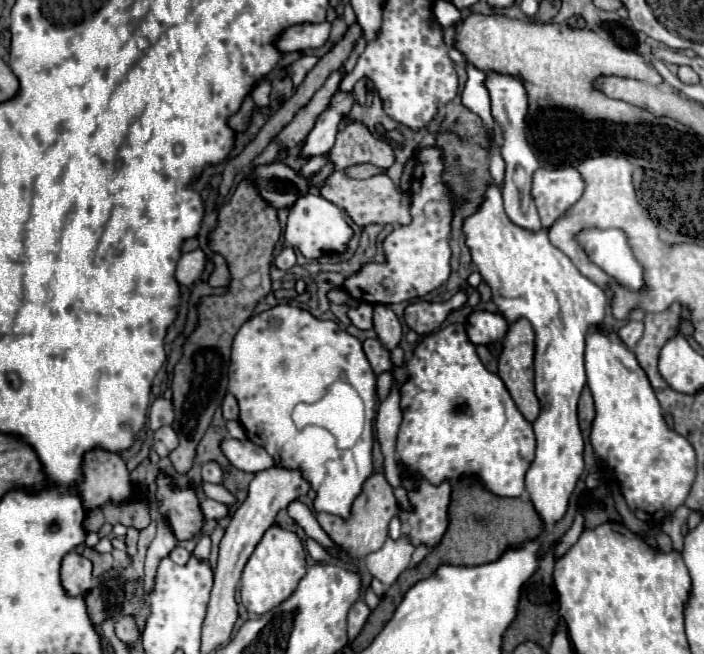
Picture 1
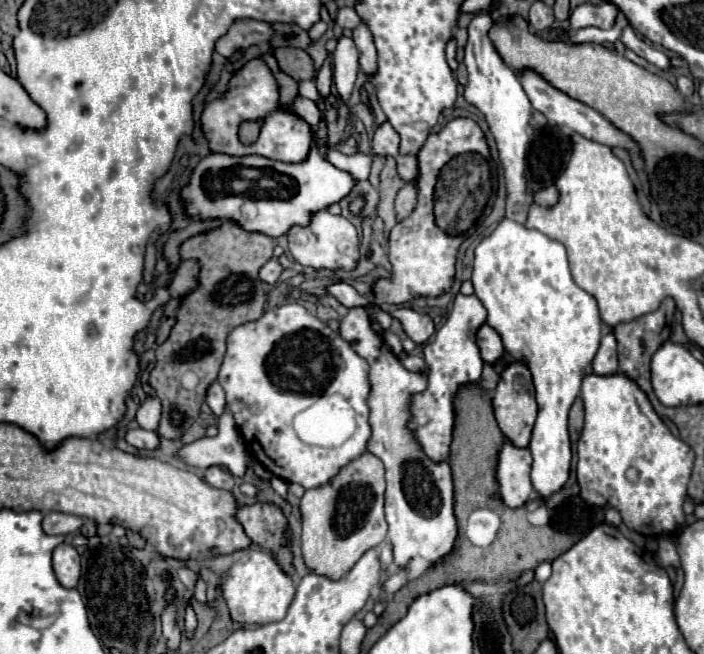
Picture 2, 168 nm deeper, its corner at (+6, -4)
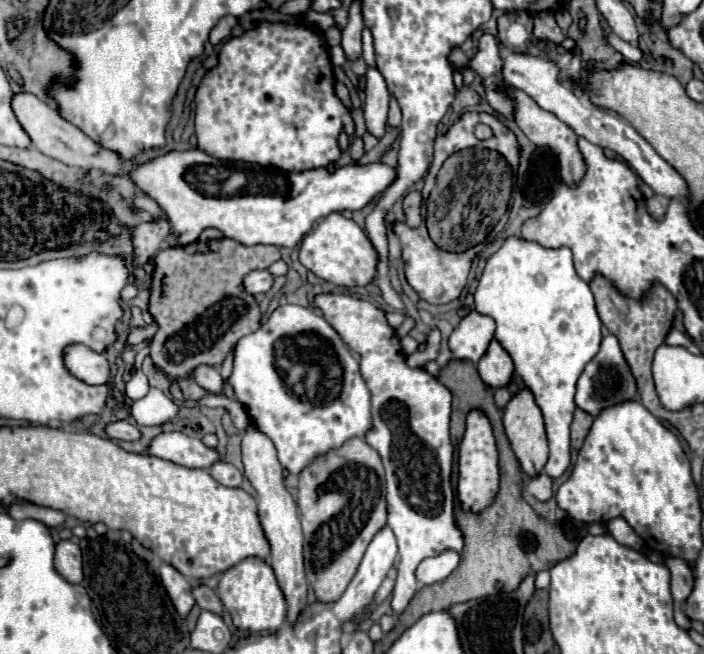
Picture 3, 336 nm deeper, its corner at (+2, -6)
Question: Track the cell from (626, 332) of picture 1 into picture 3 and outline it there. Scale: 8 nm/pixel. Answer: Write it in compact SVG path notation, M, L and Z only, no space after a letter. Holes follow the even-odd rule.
M608 335L602 339L598 355L586 365L586 369L582 371L582 375L578 379L578 391L574 397L576 407L580 407L596 417L604 407L608 407L612 403L622 403L622 401L634 399L634 397L636 397L636 381L620 351L618 339L614 335Z

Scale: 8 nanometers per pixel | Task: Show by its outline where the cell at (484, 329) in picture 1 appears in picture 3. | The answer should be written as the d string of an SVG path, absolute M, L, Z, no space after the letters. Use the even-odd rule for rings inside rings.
M492 339L488 351L484 353L484 357L478 363L480 377L484 379L484 383L488 383L492 389L496 389L496 387L508 385L512 371L514 371L514 363L512 363L510 355L502 349L502 345L496 339Z

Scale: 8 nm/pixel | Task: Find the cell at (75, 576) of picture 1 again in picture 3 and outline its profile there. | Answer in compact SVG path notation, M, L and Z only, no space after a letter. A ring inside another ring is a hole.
M60 541L56 545L56 555L54 555L54 567L56 571L70 583L80 583L82 581L82 553L80 547L72 541Z

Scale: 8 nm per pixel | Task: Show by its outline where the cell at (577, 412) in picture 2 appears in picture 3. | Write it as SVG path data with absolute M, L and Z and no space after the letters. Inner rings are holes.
M576 409L574 413L574 421L572 421L572 427L570 427L570 433L572 433L572 447L574 449L580 449L588 431L590 431L590 425L592 425L594 417L582 409Z

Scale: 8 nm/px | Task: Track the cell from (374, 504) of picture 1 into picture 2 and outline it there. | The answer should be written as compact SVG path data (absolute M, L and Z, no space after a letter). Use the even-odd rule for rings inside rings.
M362 453L356 461L350 461L336 473L336 477L328 485L320 485L316 489L308 489L300 499L302 513L302 555L304 563L316 575L338 581L344 577L356 561L370 549L384 541L386 537L386 519L384 519L384 465L372 453Z

